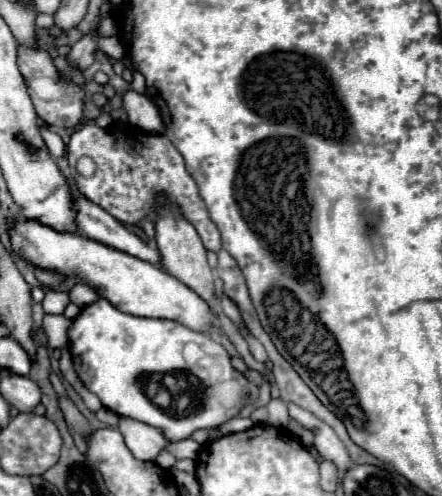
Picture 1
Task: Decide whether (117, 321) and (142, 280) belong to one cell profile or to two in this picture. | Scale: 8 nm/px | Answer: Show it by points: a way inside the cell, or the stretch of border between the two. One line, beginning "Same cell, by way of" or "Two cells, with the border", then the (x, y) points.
Two cells, with the border (100, 297), (106, 298), (113, 306), (127, 314), (174, 320), (180, 324)

